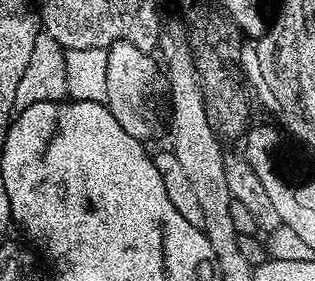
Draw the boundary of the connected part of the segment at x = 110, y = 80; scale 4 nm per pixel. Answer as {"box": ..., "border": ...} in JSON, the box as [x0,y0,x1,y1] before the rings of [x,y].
{"box":[106,41,166,141],"border":[[[116,41],[109,46],[106,105],[127,135],[148,141],[156,133],[159,127],[156,100],[164,96],[166,89],[160,66],[152,54],[143,52],[130,41]]]}

